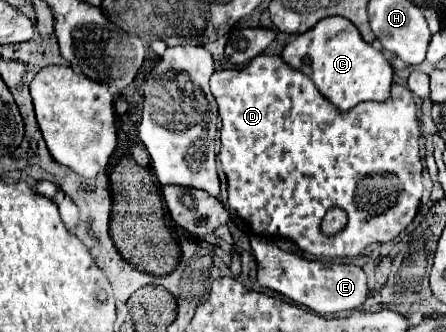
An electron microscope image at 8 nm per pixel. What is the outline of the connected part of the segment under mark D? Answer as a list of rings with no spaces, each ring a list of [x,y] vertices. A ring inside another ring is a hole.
[[[260,54],[260,56],[252,58],[246,66],[214,72],[212,78],[210,78],[210,88],[212,88],[212,94],[218,102],[218,116],[222,120],[220,162],[222,162],[222,170],[226,174],[226,180],[228,180],[228,206],[230,206],[230,210],[236,212],[236,216],[248,226],[248,230],[252,234],[272,238],[272,240],[280,240],[280,238],[290,240],[298,248],[302,248],[306,254],[314,254],[319,259],[333,261],[337,258],[348,259],[360,256],[364,252],[364,248],[374,244],[374,242],[390,242],[416,216],[418,204],[422,200],[422,162],[420,162],[420,148],[418,148],[420,124],[418,124],[418,118],[416,118],[418,110],[416,110],[416,104],[414,104],[414,96],[406,86],[394,84],[392,86],[392,96],[386,102],[362,102],[362,104],[354,106],[348,112],[340,112],[330,102],[326,102],[326,98],[320,98],[314,82],[308,76],[304,76],[302,72],[290,70],[284,62],[280,62],[280,56]],[[332,206],[338,206],[338,208],[346,210],[348,224],[340,234],[328,237],[322,234],[320,222],[322,222],[326,210],[332,208]]]

